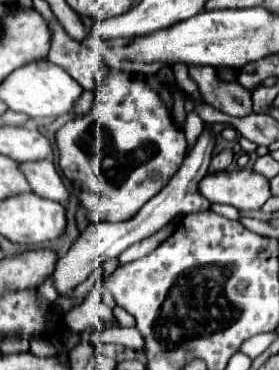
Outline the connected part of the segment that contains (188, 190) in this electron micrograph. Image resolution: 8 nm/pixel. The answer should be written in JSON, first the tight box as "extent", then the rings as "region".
{"extent":[52,130,216,296],"region":[[[204,130],[198,136],[194,148],[184,158],[180,170],[168,182],[168,186],[160,194],[156,194],[150,202],[146,202],[132,220],[126,220],[126,222],[100,222],[100,224],[90,224],[86,230],[82,230],[80,236],[76,238],[76,242],[70,246],[68,254],[58,258],[58,262],[56,262],[52,282],[54,282],[54,288],[56,288],[58,296],[68,296],[76,286],[80,286],[88,278],[90,272],[94,272],[96,268],[102,268],[102,264],[106,260],[120,256],[128,246],[132,246],[132,244],[156,234],[158,230],[162,230],[168,222],[172,222],[176,218],[176,214],[180,214],[180,212],[190,214],[190,212],[210,210],[210,202],[198,192],[198,184],[208,174],[208,164],[212,160],[214,142],[216,142],[216,138],[212,136],[212,132]]]}

